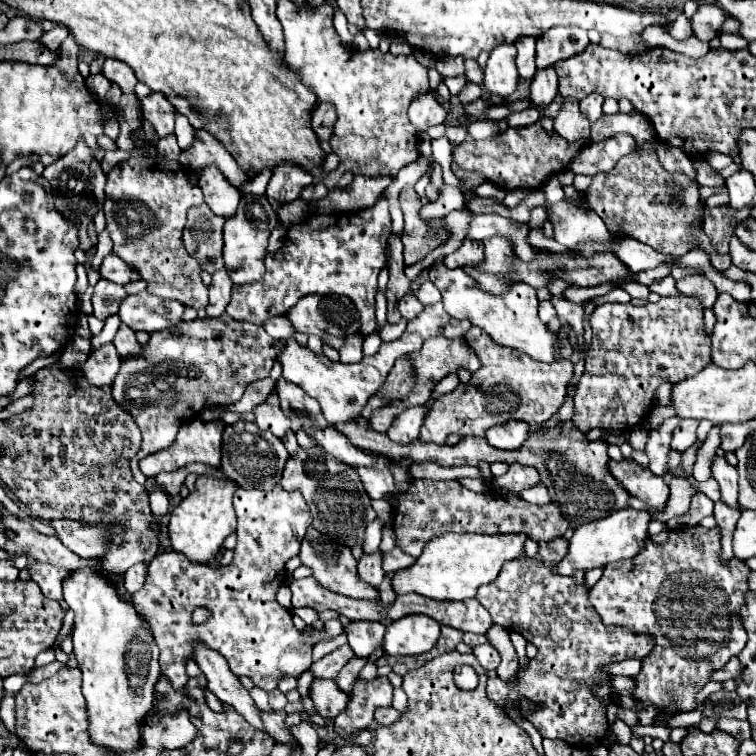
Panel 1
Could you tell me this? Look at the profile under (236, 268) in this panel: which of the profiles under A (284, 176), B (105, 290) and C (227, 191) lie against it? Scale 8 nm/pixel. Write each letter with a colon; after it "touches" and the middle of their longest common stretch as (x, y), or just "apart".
A: touches (270, 202)
B: apart
C: touches (236, 210)

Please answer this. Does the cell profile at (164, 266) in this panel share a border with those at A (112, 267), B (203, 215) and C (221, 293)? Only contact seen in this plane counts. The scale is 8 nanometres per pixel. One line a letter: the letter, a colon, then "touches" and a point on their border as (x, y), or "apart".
A: touches (126, 264)
B: touches (183, 242)
C: touches (208, 299)

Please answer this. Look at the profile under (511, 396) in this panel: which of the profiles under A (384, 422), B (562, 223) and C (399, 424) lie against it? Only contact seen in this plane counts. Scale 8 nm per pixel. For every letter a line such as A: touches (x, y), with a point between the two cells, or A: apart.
A: touches (474, 353)
B: apart
C: touches (423, 423)

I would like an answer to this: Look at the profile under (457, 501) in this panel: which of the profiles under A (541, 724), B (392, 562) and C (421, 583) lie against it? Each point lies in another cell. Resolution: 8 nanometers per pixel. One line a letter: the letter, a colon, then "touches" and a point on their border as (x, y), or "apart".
A: touches (550, 540)
B: touches (405, 552)
C: touches (470, 532)

